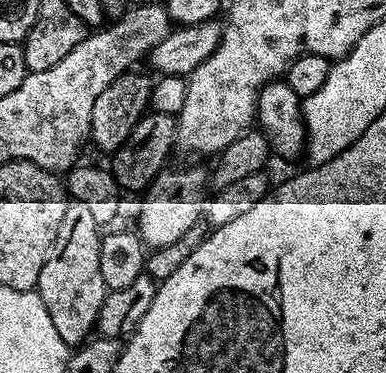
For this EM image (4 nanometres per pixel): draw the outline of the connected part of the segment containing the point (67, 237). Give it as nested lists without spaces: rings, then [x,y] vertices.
[[[71,199],[64,210],[64,222],[60,222],[60,234],[56,234],[54,252],[44,262],[44,270],[40,270],[36,289],[44,302],[44,310],[52,317],[52,326],[56,326],[60,338],[71,346],[86,343],[95,331],[100,306],[104,306],[108,289],[100,274],[101,241],[100,226],[91,212],[83,203]]]

